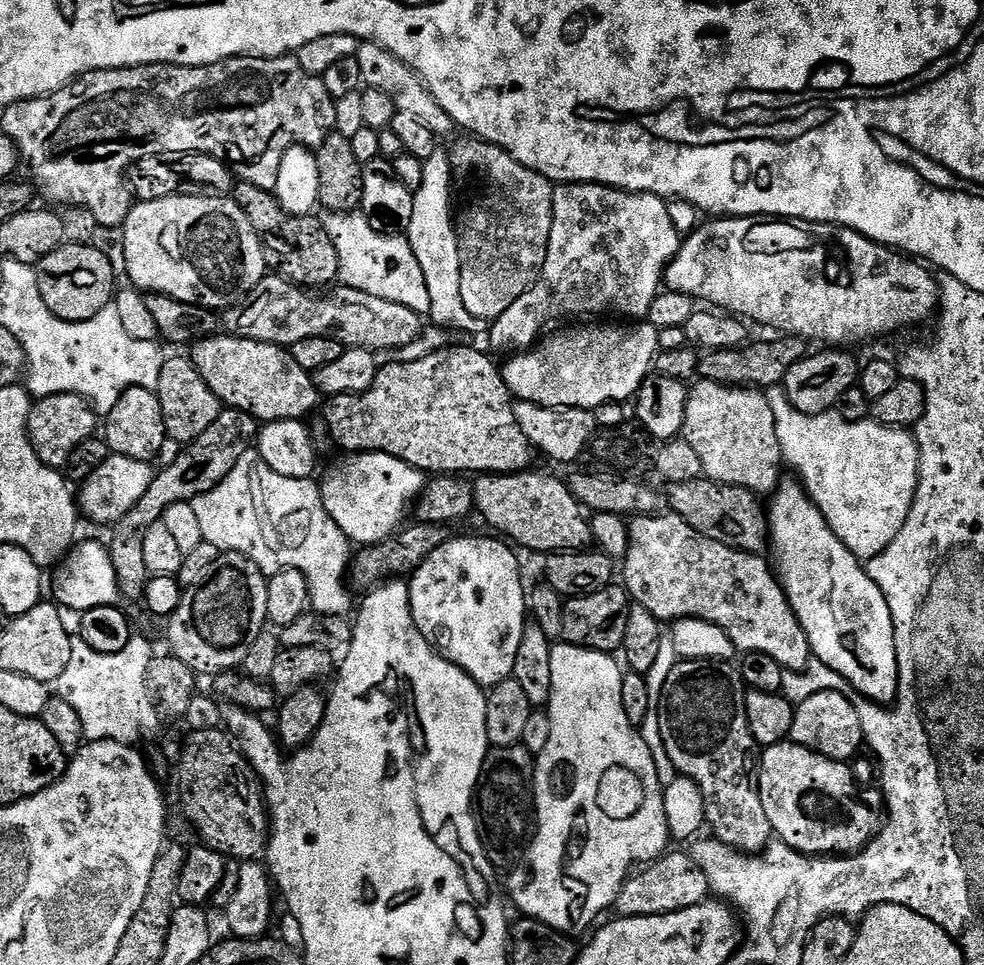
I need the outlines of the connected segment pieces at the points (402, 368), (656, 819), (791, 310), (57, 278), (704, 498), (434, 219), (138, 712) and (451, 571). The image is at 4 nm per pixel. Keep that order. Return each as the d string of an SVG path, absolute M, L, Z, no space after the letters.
M476 346L441 347L433 350L428 356L418 358L414 362L402 362L401 364L387 364L381 367L374 378L374 386L370 390L360 392L356 396L329 396L323 401L324 419L322 424L327 428L327 435L338 447L344 448L345 453L354 452L385 452L410 466L420 469L425 474L507 474L509 472L523 472L534 457L532 443L522 434L522 426L518 426L518 418L514 407L512 391L506 386L504 374L499 363L491 360L493 357L487 351L479 352Z
M556 642L552 645L552 653L550 654L550 698L546 705L546 711L550 718L550 738L546 742L546 750L542 750L535 757L536 773L532 783L532 795L536 797L534 835L531 837L525 851L522 866L517 867L511 873L513 876L508 880L508 892L512 895L513 902L524 911L521 913L525 917L541 920L546 926L550 926L554 932L576 934L572 932L580 932L583 928L588 927L591 929L597 923L595 920L607 908L609 911L615 905L620 888L633 869L651 861L659 860L670 848L666 806L664 805L664 785L661 784L658 778L654 758L646 746L643 735L627 720L626 711L622 706L622 682L625 673L622 671L618 660L618 665L616 665L615 659L617 660L615 655L596 652L588 648L579 648L577 645L570 645L565 642Z
M762 216L709 221L683 237L679 254L664 270L664 284L669 292L681 292L697 302L705 300L708 303L705 305L715 306L753 325L765 324L777 328L777 333L799 336L805 342L821 340L824 346L852 346L848 344L860 344L899 328L912 328L923 320L931 321L940 307L937 277L932 277L933 273L923 263L876 244L852 228L840 231L830 224Z
M92 244L60 245L54 254L46 254L40 263L35 265L38 278L38 290L42 294L42 302L58 318L77 324L83 320L94 318L98 310L109 307L113 303L117 291L116 272L112 269L112 260Z
M707 478L699 480L683 480L669 487L666 500L672 503L671 511L675 515L681 516L698 534L706 534L706 538L714 538L731 548L740 548L743 552L754 552L764 554L770 548L770 533L768 530L768 518L765 505L759 504L757 493L746 490L745 488L735 488L729 484L719 484Z
M438 146L430 158L422 161L420 172L420 185L414 188L414 215L410 217L410 226L406 233L410 246L414 250L414 258L418 258L418 266L422 266L422 274L426 278L426 290L430 290L430 302L432 311L430 313L433 321L439 322L445 329L456 329L458 331L479 333L482 328L481 321L470 314L470 310L464 308L462 302L462 266L460 265L460 242L458 239L458 228L454 223L454 212L452 216L452 157L449 149Z
M79 634L72 636L70 661L55 680L54 690L77 710L87 741L112 740L130 746L140 738L152 737L162 727L146 682L155 655L149 640L140 634L134 634L125 649L116 654L102 654L88 646Z
M488 536L449 538L412 573L408 584L412 617L422 638L485 690L511 677L526 623L520 560L503 539Z

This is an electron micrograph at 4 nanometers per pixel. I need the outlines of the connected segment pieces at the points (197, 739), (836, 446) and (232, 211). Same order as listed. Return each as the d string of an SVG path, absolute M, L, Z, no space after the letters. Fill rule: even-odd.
M220 728L189 731L187 733L188 741L184 744L184 749L180 752L180 804L184 807L184 816L190 823L196 827L196 832L201 836L205 845L211 846L224 853L225 857L231 858L236 862L256 862L265 855L268 846L268 837L270 835L270 817L266 807L266 801L257 777L254 775L249 763L244 759L243 752L234 743L233 737L227 731Z
M783 387L767 389L770 410L774 410L774 422L778 430L778 442L789 465L793 464L800 473L808 497L820 507L830 530L848 547L861 562L873 560L906 526L910 506L916 497L916 487L920 481L920 451L915 435L903 428L888 428L869 418L858 422L848 422L833 410L817 416L802 414L790 402Z
M205 194L202 196L167 196L166 198L158 198L157 200L142 200L133 203L131 210L128 212L128 217L124 219L122 225L123 232L124 268L128 271L129 278L133 280L129 281L137 289L143 290L145 293L157 292L158 294L166 294L178 302L196 304L200 308L228 310L243 302L254 290L254 286L258 286L258 282L262 282L266 275L266 269L264 269L264 260L266 264L265 245L262 243L260 235L254 230L254 226L250 226L248 213L236 203L235 199L228 196L218 196L215 194Z

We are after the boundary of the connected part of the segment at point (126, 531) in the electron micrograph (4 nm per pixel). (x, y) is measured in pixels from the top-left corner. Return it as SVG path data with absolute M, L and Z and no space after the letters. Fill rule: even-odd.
M223 409L205 433L183 447L175 462L153 475L150 490L146 490L146 494L138 498L134 510L130 510L130 514L111 525L112 537L106 540L106 547L110 554L110 562L116 571L116 585L120 588L120 596L123 599L143 601L144 591L150 579L146 566L146 530L161 523L170 506L189 503L221 484L238 459L251 451L259 436L259 429L259 421L248 412Z

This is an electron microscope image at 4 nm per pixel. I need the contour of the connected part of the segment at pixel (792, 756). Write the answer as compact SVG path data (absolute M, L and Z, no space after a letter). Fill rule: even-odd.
M785 742L764 748L758 756L760 774L760 797L762 810L770 818L770 826L779 843L790 845L794 851L806 856L850 856L863 852L868 841L882 827L883 795L879 791L863 796L856 789L849 765L842 760L832 760L801 744Z

